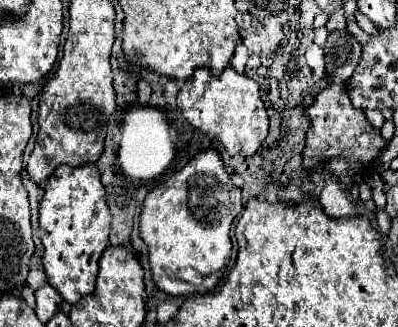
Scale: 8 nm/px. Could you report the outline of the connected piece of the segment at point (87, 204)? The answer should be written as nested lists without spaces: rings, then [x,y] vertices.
[[[95,164],[85,166],[59,166],[49,176],[45,186],[45,196],[39,202],[39,238],[43,242],[43,266],[47,274],[47,282],[61,294],[61,298],[69,304],[79,302],[83,296],[89,296],[95,290],[97,278],[97,264],[101,252],[109,246],[109,232],[111,232],[111,212],[105,202],[105,188],[99,180],[99,170]]]

